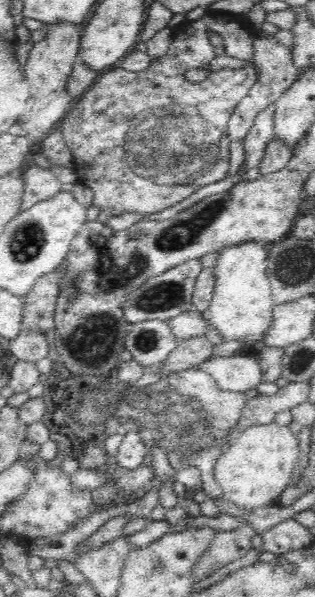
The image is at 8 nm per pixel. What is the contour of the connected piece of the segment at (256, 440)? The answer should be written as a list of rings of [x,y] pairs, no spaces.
[[[273,421],[248,427],[239,432],[234,443],[227,445],[214,467],[214,478],[221,486],[222,497],[238,508],[257,509],[278,502],[285,488],[293,483],[293,470],[299,459],[299,438]]]

